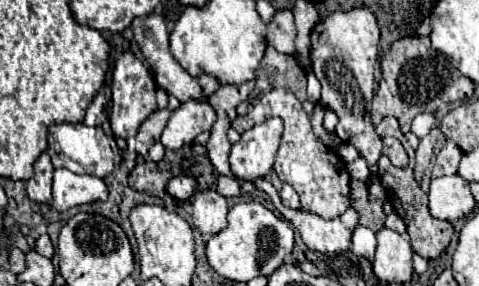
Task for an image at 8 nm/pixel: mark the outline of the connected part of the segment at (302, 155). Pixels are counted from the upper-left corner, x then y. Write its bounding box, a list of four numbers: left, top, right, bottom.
[231,88,349,220]

